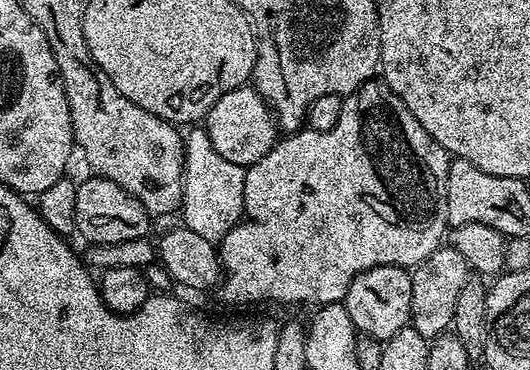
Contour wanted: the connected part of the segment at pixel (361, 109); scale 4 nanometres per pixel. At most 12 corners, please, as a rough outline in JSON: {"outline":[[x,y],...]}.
{"outline":[[381,79],[245,170],[230,305],[443,244],[451,156]]}

